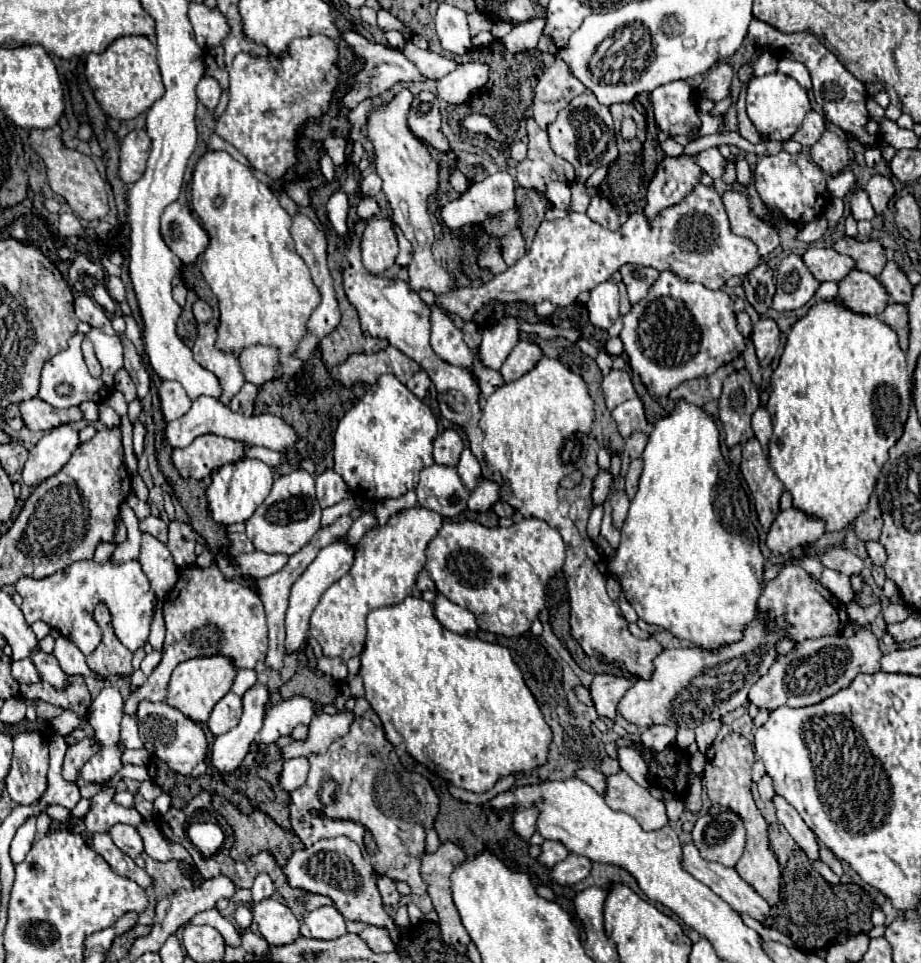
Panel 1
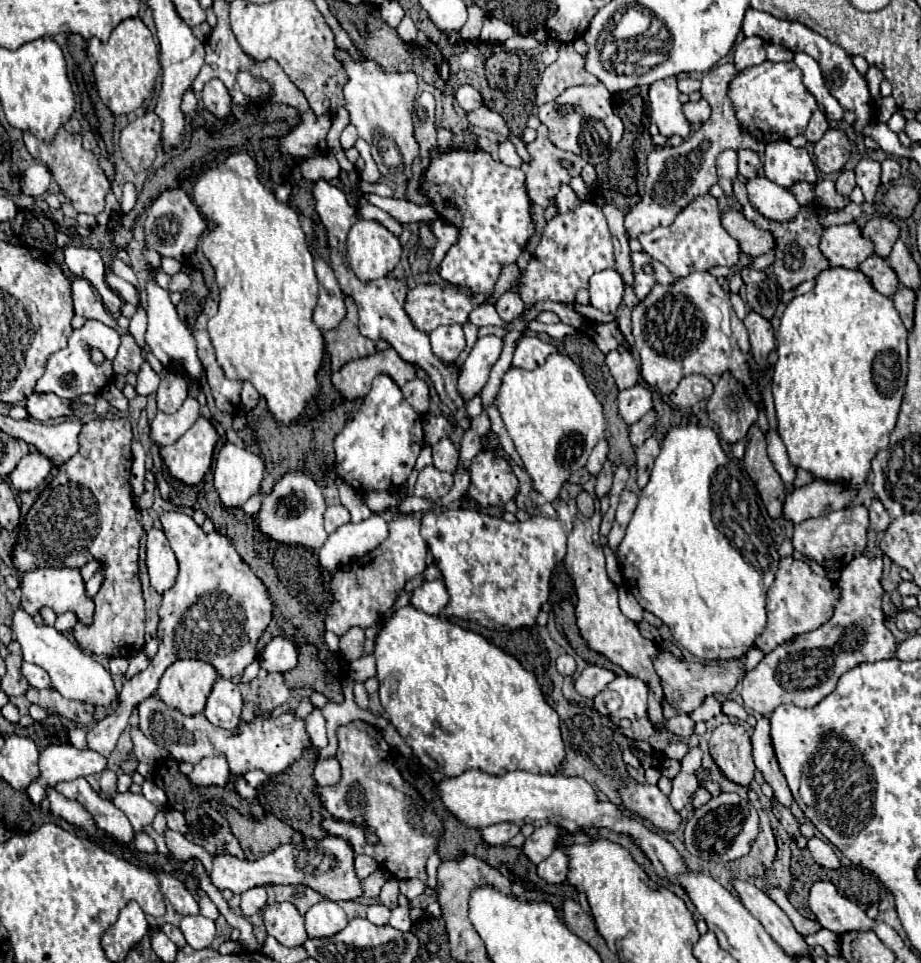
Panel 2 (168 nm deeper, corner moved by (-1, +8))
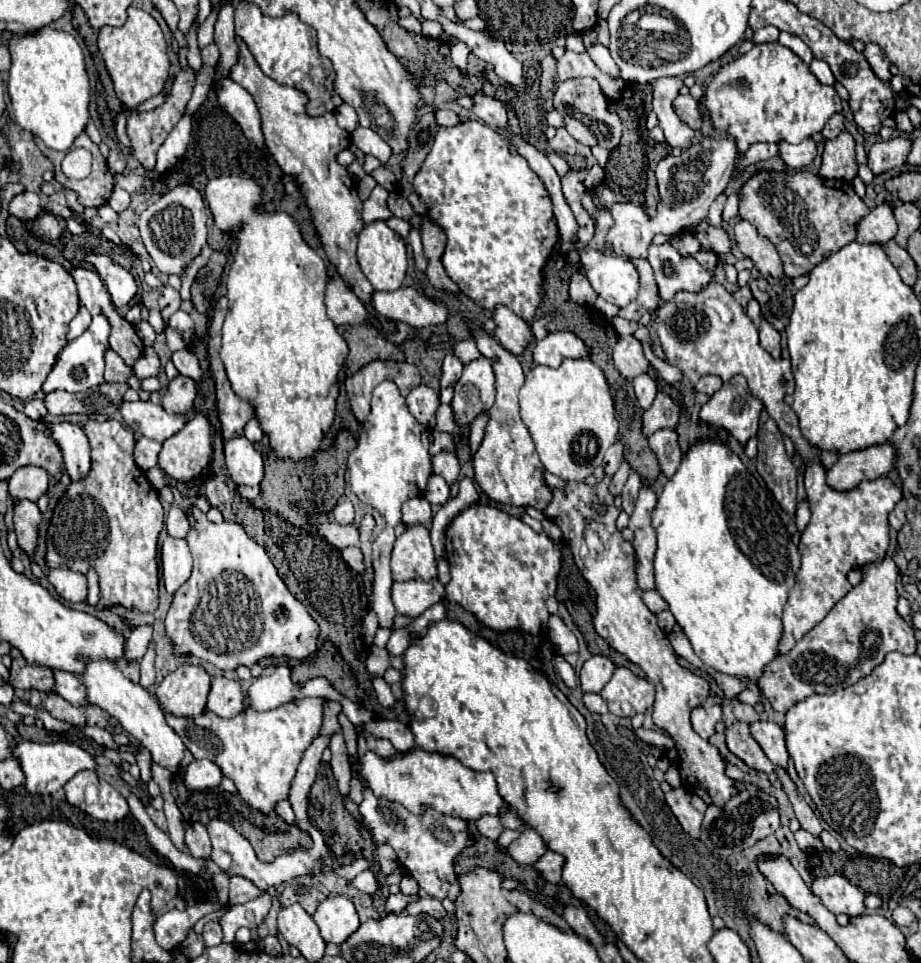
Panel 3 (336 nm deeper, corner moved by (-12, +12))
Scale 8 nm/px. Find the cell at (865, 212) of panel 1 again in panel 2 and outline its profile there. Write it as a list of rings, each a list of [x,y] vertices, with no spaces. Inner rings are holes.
[[[862,159],[854,171],[856,171],[856,185],[862,189],[864,199],[872,201],[880,185],[880,161]]]

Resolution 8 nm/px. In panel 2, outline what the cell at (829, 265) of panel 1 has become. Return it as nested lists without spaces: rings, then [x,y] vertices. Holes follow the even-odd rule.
[[[852,221],[852,223],[846,223],[846,225],[832,225],[824,231],[822,235],[822,241],[820,241],[820,251],[828,257],[830,261],[830,267],[846,267],[846,269],[856,269],[866,257],[870,257],[874,253],[874,243],[870,239],[864,239],[862,235],[862,227]]]

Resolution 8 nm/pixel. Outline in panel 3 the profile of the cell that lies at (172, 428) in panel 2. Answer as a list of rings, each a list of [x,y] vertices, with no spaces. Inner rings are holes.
[[[151,401],[123,403],[121,413],[123,413],[123,421],[129,427],[137,429],[141,435],[155,439],[159,443],[179,433],[185,427],[185,423],[191,419],[191,413],[169,415],[161,405],[155,405]]]

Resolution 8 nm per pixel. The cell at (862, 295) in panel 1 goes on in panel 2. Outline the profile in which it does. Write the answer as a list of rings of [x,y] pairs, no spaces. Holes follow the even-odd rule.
[[[870,255],[864,263],[860,263],[858,267],[862,273],[866,273],[872,279],[872,285],[886,297],[892,297],[898,289],[898,277],[892,271],[892,267],[888,265],[888,261],[884,257],[878,255]]]

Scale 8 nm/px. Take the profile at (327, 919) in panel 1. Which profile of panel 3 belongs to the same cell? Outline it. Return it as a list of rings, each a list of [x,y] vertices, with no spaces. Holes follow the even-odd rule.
[[[337,895],[327,897],[313,915],[325,943],[343,943],[359,927],[359,917],[351,899]]]

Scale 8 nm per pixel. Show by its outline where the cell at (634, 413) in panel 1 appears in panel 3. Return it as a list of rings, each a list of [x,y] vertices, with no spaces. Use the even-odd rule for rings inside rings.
[[[647,373],[635,377],[633,381],[633,389],[635,389],[635,395],[637,395],[637,401],[641,405],[641,409],[649,409],[657,397],[657,383],[653,381],[653,377],[649,377]]]

